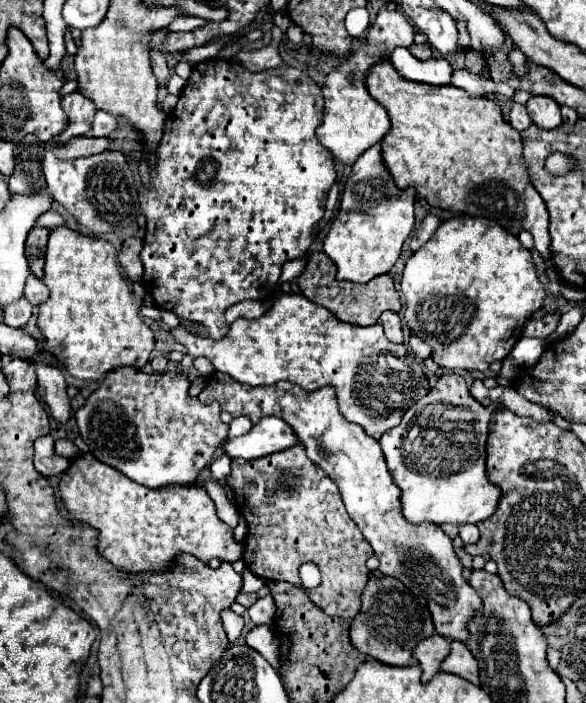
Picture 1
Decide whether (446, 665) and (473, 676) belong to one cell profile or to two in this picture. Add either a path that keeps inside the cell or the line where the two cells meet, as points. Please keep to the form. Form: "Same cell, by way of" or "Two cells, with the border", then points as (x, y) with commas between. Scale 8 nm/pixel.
Same cell, by way of (460, 667)

